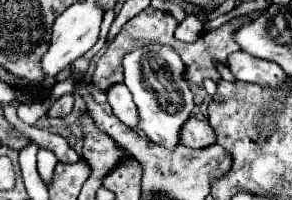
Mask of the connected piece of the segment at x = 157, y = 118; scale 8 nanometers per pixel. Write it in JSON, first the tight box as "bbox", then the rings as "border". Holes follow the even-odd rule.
{"bbox":[123,43,195,149],"border":[[[151,43],[151,45],[139,47],[131,53],[127,53],[123,59],[123,67],[125,67],[125,85],[133,93],[133,99],[139,109],[141,131],[153,143],[157,143],[161,147],[167,147],[167,149],[177,147],[179,145],[179,131],[181,131],[183,123],[191,117],[193,107],[195,107],[193,93],[191,93],[187,81],[183,79],[185,67],[183,67],[181,57],[175,51],[171,51],[169,45]],[[145,67],[151,69],[149,83],[145,83],[145,75],[143,75]]]}

